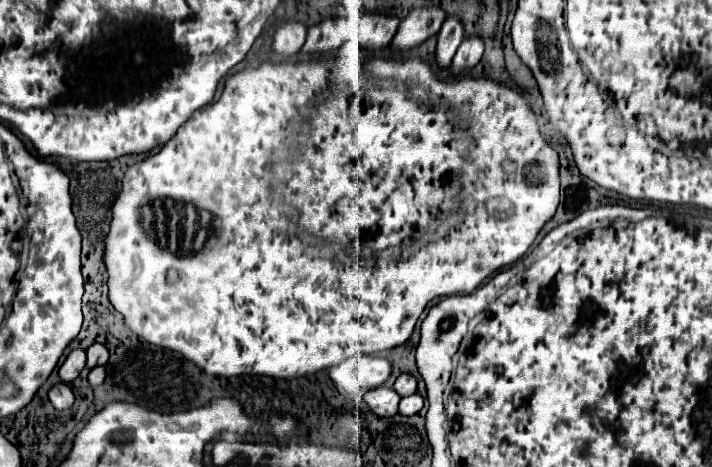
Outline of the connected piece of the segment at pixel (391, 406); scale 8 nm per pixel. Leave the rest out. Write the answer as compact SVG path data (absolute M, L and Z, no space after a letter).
M380 386L380 388L374 388L374 390L366 392L364 400L374 414L378 414L380 418L388 418L388 416L394 416L398 412L400 396L396 394L394 388Z

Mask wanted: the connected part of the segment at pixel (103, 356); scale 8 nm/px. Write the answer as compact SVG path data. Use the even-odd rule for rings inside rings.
M92 344L88 350L88 368L94 368L94 366L100 366L100 364L106 364L108 362L108 350L104 344Z

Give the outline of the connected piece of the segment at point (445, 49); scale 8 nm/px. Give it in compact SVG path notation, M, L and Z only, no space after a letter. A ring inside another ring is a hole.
M448 16L438 32L438 48L436 48L436 60L442 68L450 66L462 40L464 40L462 20L458 16Z

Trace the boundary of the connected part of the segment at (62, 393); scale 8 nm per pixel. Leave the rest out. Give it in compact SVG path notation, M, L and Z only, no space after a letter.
M64 382L54 384L54 386L50 388L48 396L50 396L50 402L52 402L52 406L54 406L56 410L66 410L66 408L70 408L70 406L74 404L74 392L72 392L70 386L64 384Z

